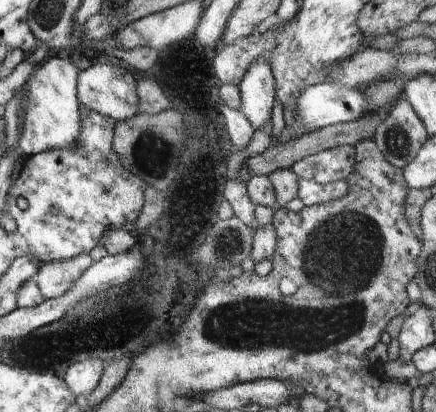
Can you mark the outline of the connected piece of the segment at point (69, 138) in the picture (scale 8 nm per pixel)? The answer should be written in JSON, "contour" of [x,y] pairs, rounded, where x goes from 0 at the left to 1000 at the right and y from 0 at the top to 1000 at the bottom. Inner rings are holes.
{"contour":[[[119,138],[103,155],[89,155],[53,206],[50,325],[41,359],[57,381],[174,354],[188,299],[177,238],[177,189],[183,180],[183,170],[158,143]]]}

